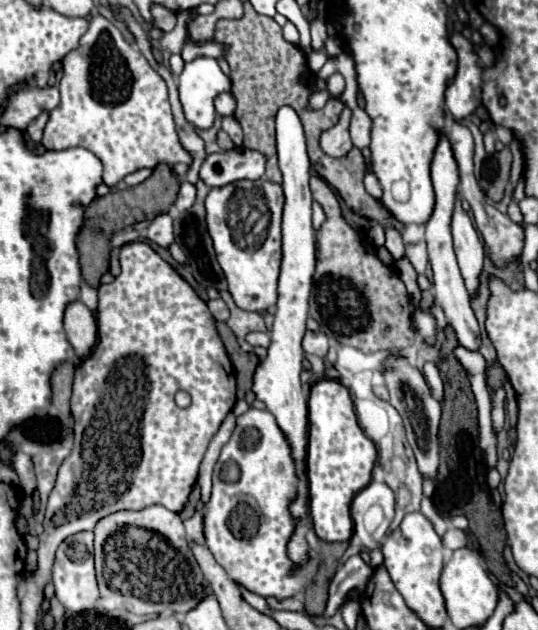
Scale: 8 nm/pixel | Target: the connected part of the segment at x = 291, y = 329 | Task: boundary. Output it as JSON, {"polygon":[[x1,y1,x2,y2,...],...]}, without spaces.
{"polygon":[[282,106,276,114,276,146,278,146,278,162,284,176,282,188,286,196,284,204,284,216,282,216,282,270,280,270,280,282,278,282,278,302,274,306,274,328,270,332,272,344,268,348,268,356,256,366,254,370,254,384,252,392,256,400,262,400,266,408,274,414,278,426,288,436,292,446,292,456,296,460,296,470,300,478,300,494,292,502,290,510,296,518,296,534,288,542,288,556,296,564,304,564,308,560,308,542,306,542,306,432,308,432,308,406,306,398,302,396,302,384,300,384,300,372,302,372,302,336,306,330,306,318,308,318,308,296,312,288,312,274,316,266,316,238,312,228,312,192,308,188,310,178,310,160,306,154,306,138,302,130,302,122,294,108]]}

